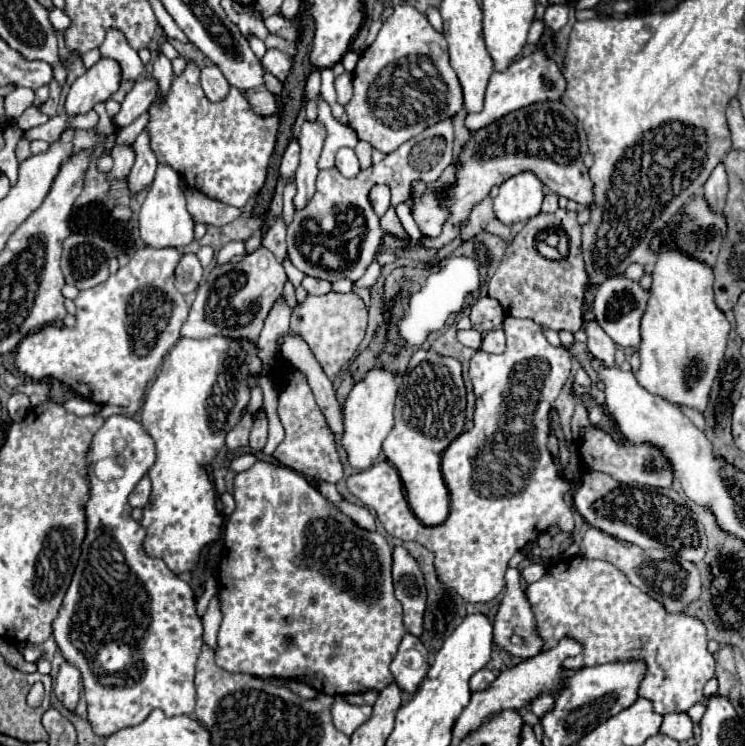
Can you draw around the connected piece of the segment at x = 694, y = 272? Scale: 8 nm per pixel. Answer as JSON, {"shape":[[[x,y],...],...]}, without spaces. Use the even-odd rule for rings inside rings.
{"shape":[[[667,237],[657,251],[651,277],[651,297],[641,317],[641,343],[637,349],[641,367],[637,381],[649,393],[671,403],[705,411],[729,337],[729,321],[713,301],[713,271],[703,261],[695,261],[675,249],[675,243]]]}

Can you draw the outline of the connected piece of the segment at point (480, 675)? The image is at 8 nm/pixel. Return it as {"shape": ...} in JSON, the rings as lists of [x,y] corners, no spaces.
{"shape":[[[481,669],[481,671],[477,671],[477,673],[471,677],[469,687],[471,687],[471,691],[483,691],[483,689],[489,689],[493,681],[495,681],[493,671],[489,671],[489,669]]]}

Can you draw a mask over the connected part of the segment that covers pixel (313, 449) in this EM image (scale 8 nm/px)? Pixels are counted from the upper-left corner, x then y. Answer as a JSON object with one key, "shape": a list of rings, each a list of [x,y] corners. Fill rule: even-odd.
{"shape":[[[289,369],[287,373],[277,371],[277,379],[283,383],[283,389],[279,393],[277,413],[279,413],[279,419],[285,427],[285,439],[275,449],[273,457],[281,465],[285,465],[285,467],[309,477],[309,479],[319,477],[319,479],[329,481],[329,483],[341,481],[343,479],[343,465],[339,463],[333,433],[327,429],[325,417],[319,411],[319,407],[315,405],[315,399],[313,399],[309,385],[307,385],[305,375],[299,373],[297,369]],[[285,375],[287,375],[287,383],[285,383]]]}

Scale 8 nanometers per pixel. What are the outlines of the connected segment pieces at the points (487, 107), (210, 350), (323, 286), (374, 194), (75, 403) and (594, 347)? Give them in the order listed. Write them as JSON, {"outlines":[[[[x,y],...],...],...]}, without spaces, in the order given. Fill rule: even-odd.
{"outlines":[[[[551,31],[543,33],[541,43],[537,47],[539,49],[531,57],[517,59],[505,73],[491,75],[489,85],[487,85],[487,93],[485,93],[483,111],[467,113],[467,117],[465,117],[465,127],[469,133],[477,133],[479,129],[483,129],[483,125],[489,125],[491,121],[497,121],[499,117],[503,117],[515,109],[521,109],[525,105],[547,101],[547,99],[553,99],[553,101],[561,99],[561,95],[565,91],[565,79],[561,75],[559,65],[547,55],[547,51],[551,47]]],[[[181,337],[145,395],[141,423],[157,445],[157,461],[149,471],[153,491],[141,519],[147,529],[145,551],[163,559],[173,573],[193,571],[203,547],[219,537],[223,517],[217,513],[215,487],[203,465],[213,461],[229,429],[237,425],[251,395],[247,375],[259,375],[263,369],[259,365],[263,365],[259,347],[251,341]],[[245,361],[249,361],[249,369]]],[[[305,277],[301,285],[303,285],[303,289],[305,289],[309,295],[325,295],[325,293],[331,291],[331,283],[329,283],[329,281],[315,279],[315,277]]],[[[373,185],[369,191],[369,201],[379,217],[389,209],[389,187],[387,185]]],[[[69,397],[69,399],[65,399],[63,407],[69,413],[75,413],[75,415],[93,415],[93,413],[99,411],[99,405],[87,401],[87,399],[81,399],[81,397]]],[[[589,321],[585,323],[583,331],[587,333],[587,347],[591,347],[591,353],[605,361],[605,365],[613,367],[613,355],[615,355],[615,343],[611,341],[611,337],[601,329],[601,325],[597,321]]]]}

